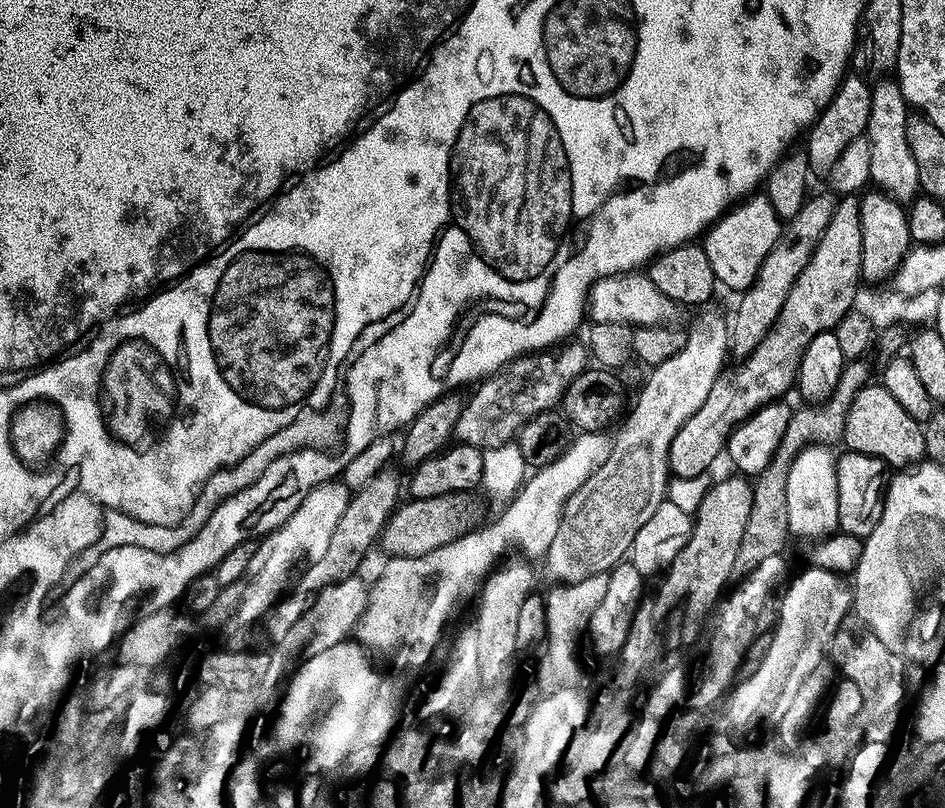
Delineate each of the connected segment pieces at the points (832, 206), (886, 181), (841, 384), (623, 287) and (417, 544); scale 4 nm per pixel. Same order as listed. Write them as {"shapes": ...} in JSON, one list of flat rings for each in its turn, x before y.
{"shapes":[[[828,190,818,193,817,196,816,193,809,195,804,201,802,210,798,210,798,214,794,214,794,218,790,218,781,227,780,237,774,243,770,254,766,255,753,284,739,293,740,301,736,304,736,317,731,317,730,320,730,352,733,357,749,356,758,346,758,342,762,342,765,334,771,332,798,274,806,270,810,254,814,254,823,232,826,231,826,225,836,209,836,201,837,197]],[[885,78,875,81,871,85,872,97,870,98,870,118,868,119,867,138,870,144,870,176,871,183,879,191,885,192,890,198,901,202,911,202,920,192,918,182,918,165,914,163,914,154,910,154,910,142,906,142,906,126,910,115,910,105,902,94,899,84,895,79]],[[867,359,850,360,845,363,842,378,838,378,838,386,830,395,819,402,808,402,805,408,796,408,787,423,786,432,778,444,778,448,766,464,766,468,752,480,754,503,750,506,750,518,746,518,746,531,742,534,742,542,738,546,738,554,734,557,733,577,742,578,750,575,758,566,775,561,776,556,790,540,788,519,786,518,786,478,790,474,790,466,802,449,811,444,832,446,843,441,846,430,846,414,850,414,850,406,854,406,854,398,870,383,868,376,872,368]],[[633,270,619,272,613,276,603,276,592,285,586,301,586,316,593,325,629,324,631,326,675,325,682,312,681,305,676,304,650,282,647,271]],[[471,491,451,492,438,498,409,499,401,503,392,513,392,517,385,522,378,539,379,547,384,547,389,557,421,556,454,542,473,527,476,500,472,495]]]}

